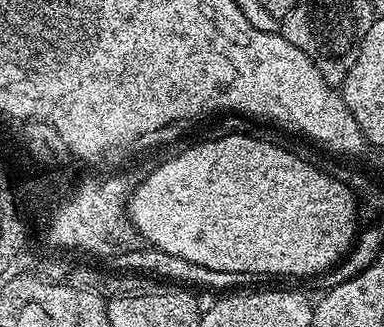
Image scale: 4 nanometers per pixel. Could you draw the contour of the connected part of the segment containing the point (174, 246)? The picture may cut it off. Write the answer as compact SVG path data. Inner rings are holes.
M237 133L228 137L212 136L212 141L203 141L200 145L188 144L183 154L161 163L151 175L144 179L130 195L127 202L127 214L135 225L137 232L148 246L158 252L168 253L178 261L188 261L201 267L209 267L209 271L229 271L230 273L268 273L271 277L311 277L314 273L323 273L331 269L351 249L355 241L355 224L359 221L360 202L356 190L346 181L339 181L324 173L317 165L310 165L299 159L297 155L275 146L273 143L262 142L251 137L250 133Z

